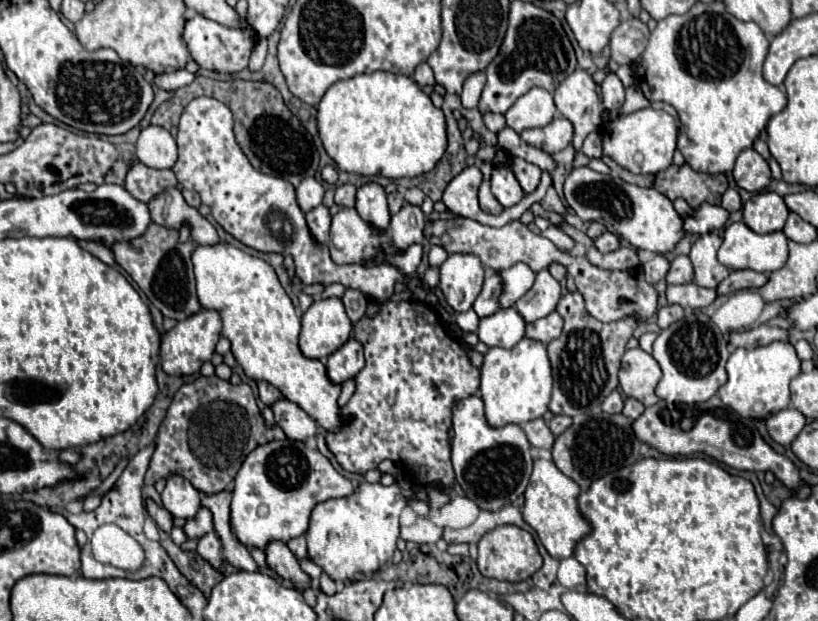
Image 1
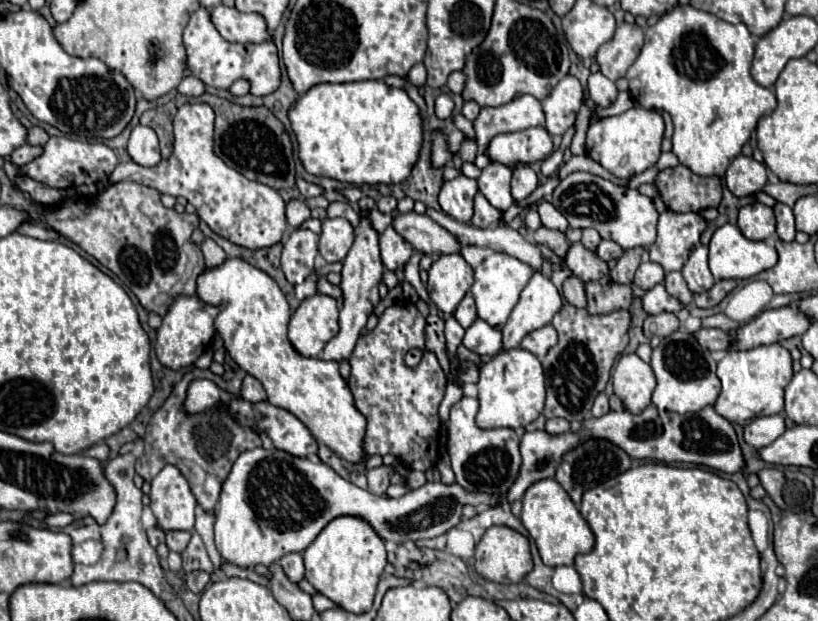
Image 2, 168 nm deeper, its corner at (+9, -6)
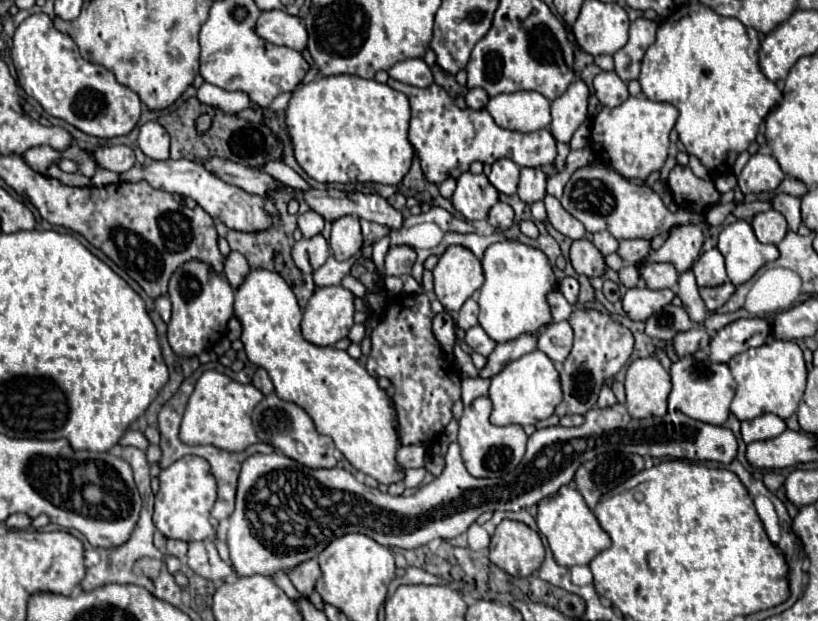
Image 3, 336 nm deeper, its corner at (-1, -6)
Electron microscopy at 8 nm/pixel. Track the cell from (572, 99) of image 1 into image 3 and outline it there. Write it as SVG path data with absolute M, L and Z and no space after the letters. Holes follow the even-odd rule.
M579 80L551 102L551 134L557 142L569 142L573 132L589 118L587 98L589 88Z

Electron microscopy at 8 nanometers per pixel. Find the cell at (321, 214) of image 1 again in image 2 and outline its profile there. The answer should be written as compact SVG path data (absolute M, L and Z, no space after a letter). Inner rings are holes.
M297 228L283 244L281 270L291 284L301 284L313 272L317 242L319 242L319 236L315 232L307 228Z

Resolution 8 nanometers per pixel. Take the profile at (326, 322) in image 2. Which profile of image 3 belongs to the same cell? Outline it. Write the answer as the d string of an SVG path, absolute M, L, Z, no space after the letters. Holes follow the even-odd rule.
M323 286L313 292L303 312L303 338L317 346L331 346L353 326L353 292L343 286Z

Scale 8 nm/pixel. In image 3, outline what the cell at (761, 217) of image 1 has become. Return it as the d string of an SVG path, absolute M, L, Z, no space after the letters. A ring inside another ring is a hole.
M777 210L761 212L751 222L755 236L763 244L779 244L787 234L787 220Z

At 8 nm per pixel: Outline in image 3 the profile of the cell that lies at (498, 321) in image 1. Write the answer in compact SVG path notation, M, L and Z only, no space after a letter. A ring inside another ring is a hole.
M473 326L465 332L465 342L473 348L473 352L479 352L483 356L489 356L493 352L493 348L497 346L481 326Z

